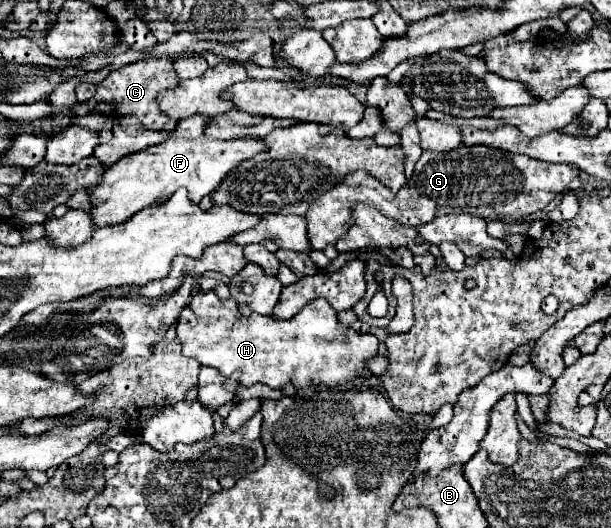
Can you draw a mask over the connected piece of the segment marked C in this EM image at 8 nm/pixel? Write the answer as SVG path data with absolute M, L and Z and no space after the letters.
M142 59L142 61L136 61L132 65L126 65L122 69L116 69L112 71L98 87L96 95L86 101L86 103L76 103L72 105L72 109L78 113L78 115L86 115L86 113L92 113L92 111L98 111L98 113L104 113L108 117L138 117L142 125L146 125L148 129L152 131L174 131L176 127L176 121L168 119L166 115L160 113L158 109L158 101L156 101L156 95L166 91L166 89L172 89L176 87L180 81L172 69L172 61L170 59Z

